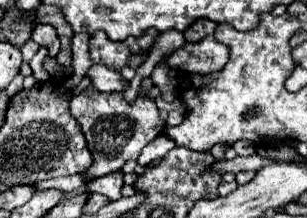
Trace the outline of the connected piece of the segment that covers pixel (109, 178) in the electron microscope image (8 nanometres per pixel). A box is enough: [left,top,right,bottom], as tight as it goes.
[86,171,122,201]

